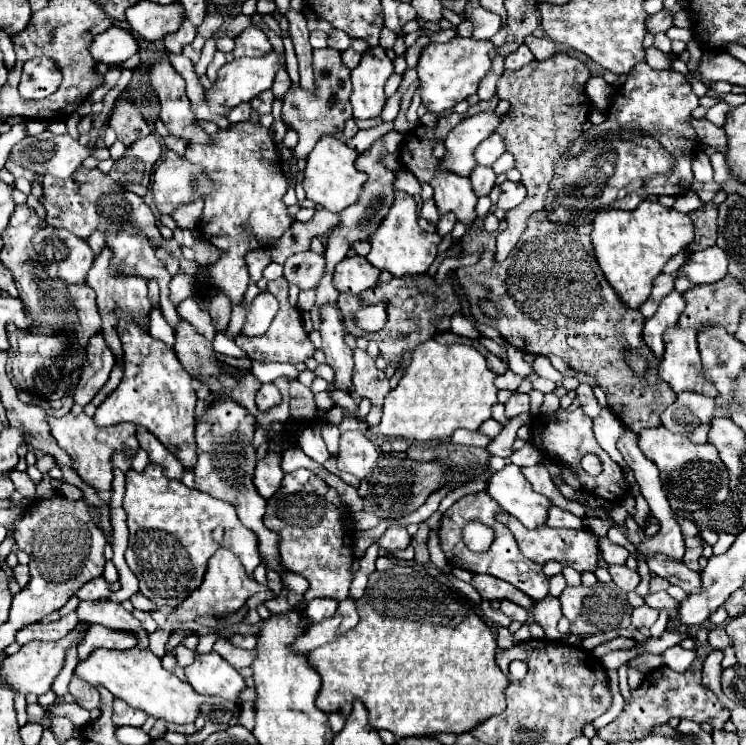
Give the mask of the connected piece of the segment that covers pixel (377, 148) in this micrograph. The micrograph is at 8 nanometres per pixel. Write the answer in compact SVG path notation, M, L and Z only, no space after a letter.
M378 139L366 153L362 153L356 161L358 171L368 175L368 181L358 197L358 201L354 205L350 205L350 209L344 209L340 213L340 223L334 227L334 231L328 237L328 245L326 245L326 277L322 277L322 281L316 287L316 305L322 305L326 301L336 303L338 291L332 287L332 273L336 263L340 263L346 257L346 251L350 249L352 241L366 241L368 235L372 233L374 227L378 227L378 221L382 221L382 217L386 217L392 201L394 201L394 171L386 169L382 163L382 157L388 155L384 141Z

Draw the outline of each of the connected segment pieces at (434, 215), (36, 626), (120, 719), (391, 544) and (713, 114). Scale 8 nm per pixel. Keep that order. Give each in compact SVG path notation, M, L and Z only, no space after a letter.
M433 198L423 202L420 215L433 225L437 226L440 214L438 213L438 209Z
M70 611L66 617L60 617L58 621L52 621L52 623L38 621L38 623L30 623L22 627L16 633L16 641L20 645L26 645L28 641L34 641L34 639L56 641L56 639L62 639L70 629L74 629L74 625L78 625L78 617L74 611Z
M114 699L114 713L112 713L112 721L116 727L122 725L134 725L134 727L142 727L142 723L146 721L146 713L142 709L134 709L130 705L126 705L126 701L122 699Z
M394 523L394 525L390 525L390 527L386 529L386 533L378 539L378 543L380 543L382 549L388 549L388 551L404 549L404 547L408 547L408 543L410 543L410 535L406 533L406 527L404 527L404 525Z
M716 103L712 109L708 109L706 119L712 121L714 125L722 127L722 125L724 125L724 117L726 117L728 111L730 111L730 105L728 105L728 103Z

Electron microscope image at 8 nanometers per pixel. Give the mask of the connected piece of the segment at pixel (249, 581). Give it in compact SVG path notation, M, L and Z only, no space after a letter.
M218 549L210 561L208 561L208 567L206 567L206 573L204 573L204 581L202 585L174 611L174 613L168 616L168 623L164 627L158 627L155 632L149 636L149 647L150 651L154 655L162 658L166 651L166 642L174 627L180 622L190 622L196 615L216 615L216 613L234 613L238 611L240 607L244 607L246 599L252 597L254 593L258 591L266 591L268 587L254 581L252 577L246 575L246 571L242 569L242 563L238 561L238 557L230 551L230 549Z

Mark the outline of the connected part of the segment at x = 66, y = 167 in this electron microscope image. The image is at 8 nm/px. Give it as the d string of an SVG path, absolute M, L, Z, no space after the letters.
M44 131L16 143L10 157L34 173L50 173L58 179L68 179L94 149L96 147L80 145L70 133L54 135L52 131Z

